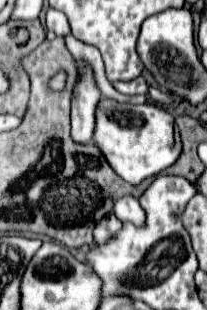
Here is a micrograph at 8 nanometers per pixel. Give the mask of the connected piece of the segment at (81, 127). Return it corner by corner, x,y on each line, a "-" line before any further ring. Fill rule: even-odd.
78,61
78,67
80,81
72,99
72,139
78,143
88,143
94,135
94,113
102,95
94,83
92,71
82,61

